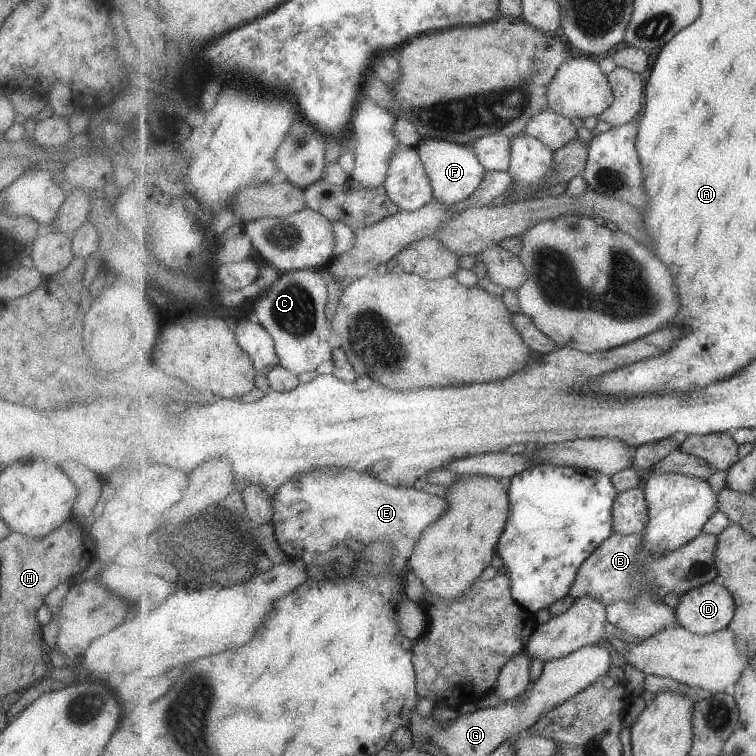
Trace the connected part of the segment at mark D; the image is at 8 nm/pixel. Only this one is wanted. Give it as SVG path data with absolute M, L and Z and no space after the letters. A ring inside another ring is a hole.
M719 580L685 592L676 606L679 625L697 634L711 634L729 627L736 610L732 592Z

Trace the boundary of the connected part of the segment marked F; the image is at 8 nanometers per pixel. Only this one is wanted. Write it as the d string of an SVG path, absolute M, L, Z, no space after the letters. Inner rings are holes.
M422 137L417 144L419 156L423 160L427 174L432 180L435 199L443 204L464 205L479 188L483 179L484 165L477 155L469 152L466 144L454 143L445 139Z

